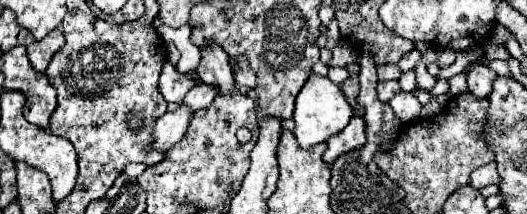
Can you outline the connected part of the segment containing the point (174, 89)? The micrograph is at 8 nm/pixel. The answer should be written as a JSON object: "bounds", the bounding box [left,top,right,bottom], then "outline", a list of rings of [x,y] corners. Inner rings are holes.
{"bounds":[158,60,196,104],"outline":[[[168,60],[164,62],[162,74],[160,74],[160,80],[158,80],[158,90],[164,94],[166,102],[182,104],[186,92],[188,92],[194,84],[196,84],[196,82],[190,80],[190,78],[184,78],[184,74],[180,74],[174,64],[170,64]]]}

